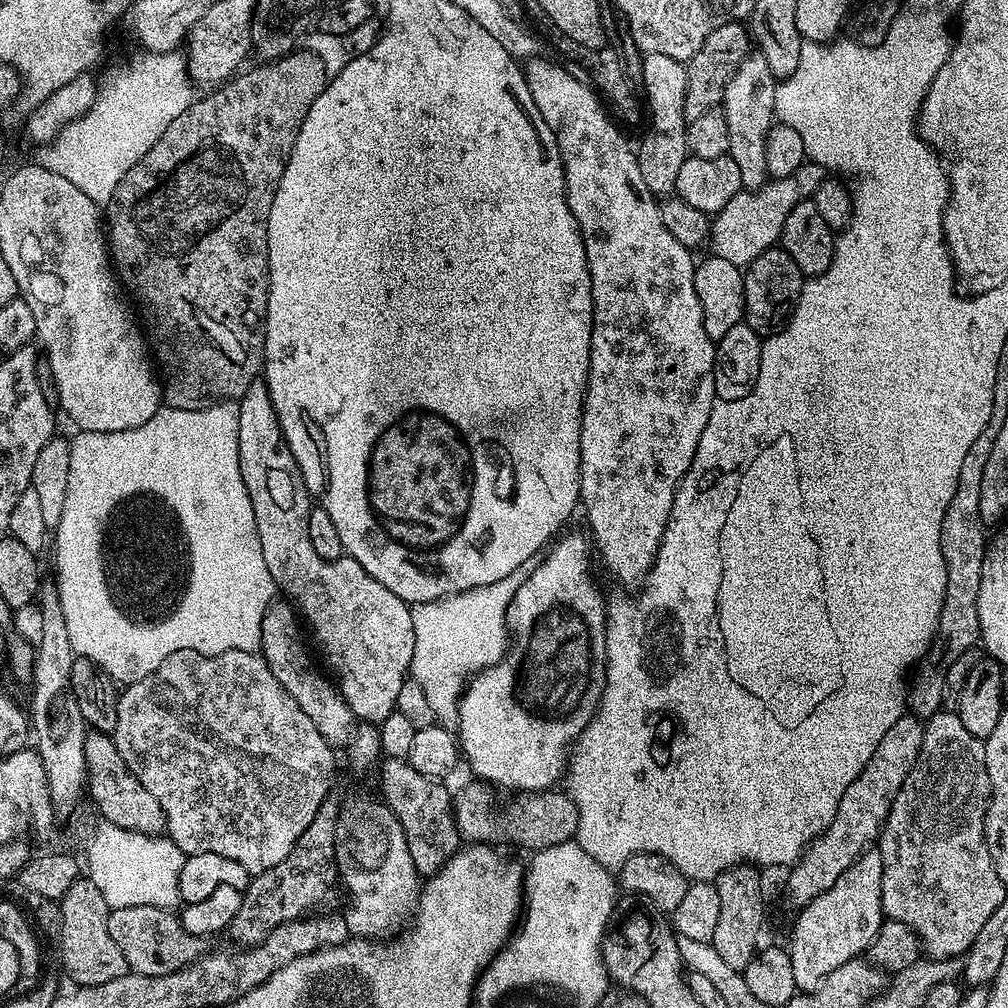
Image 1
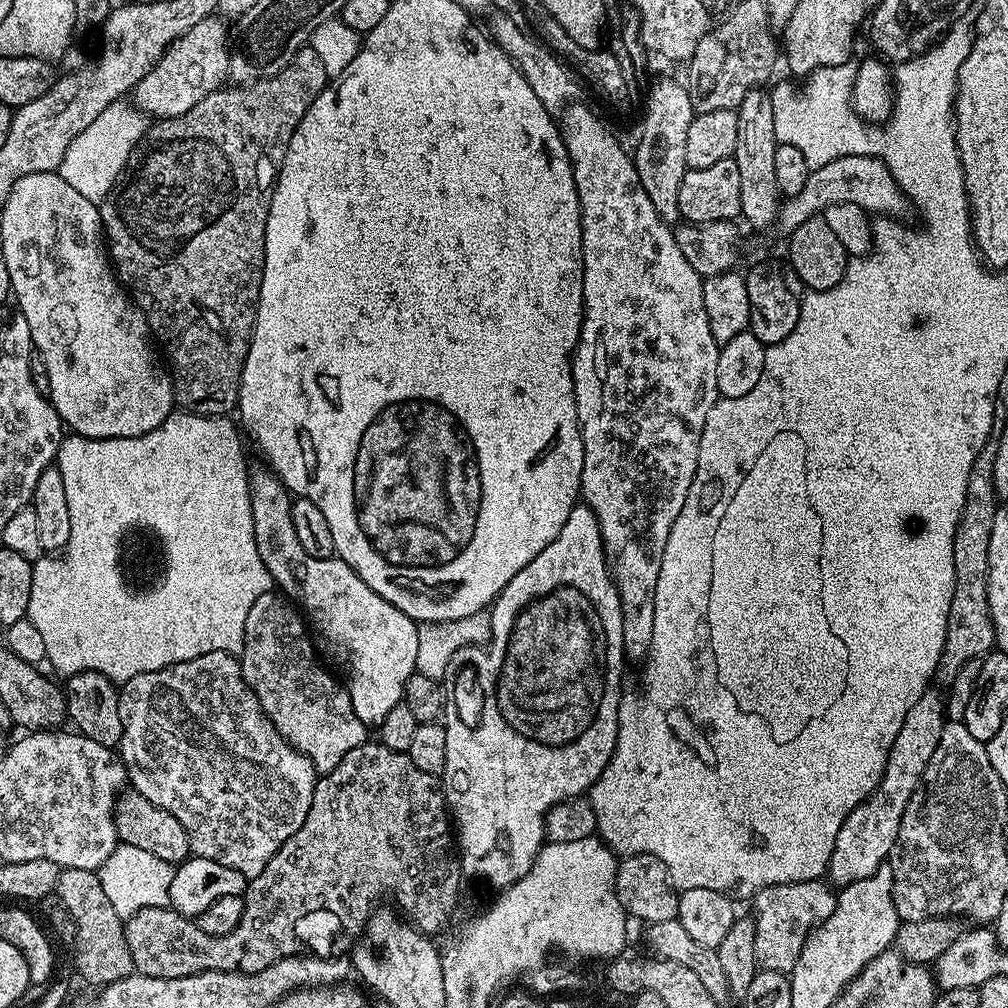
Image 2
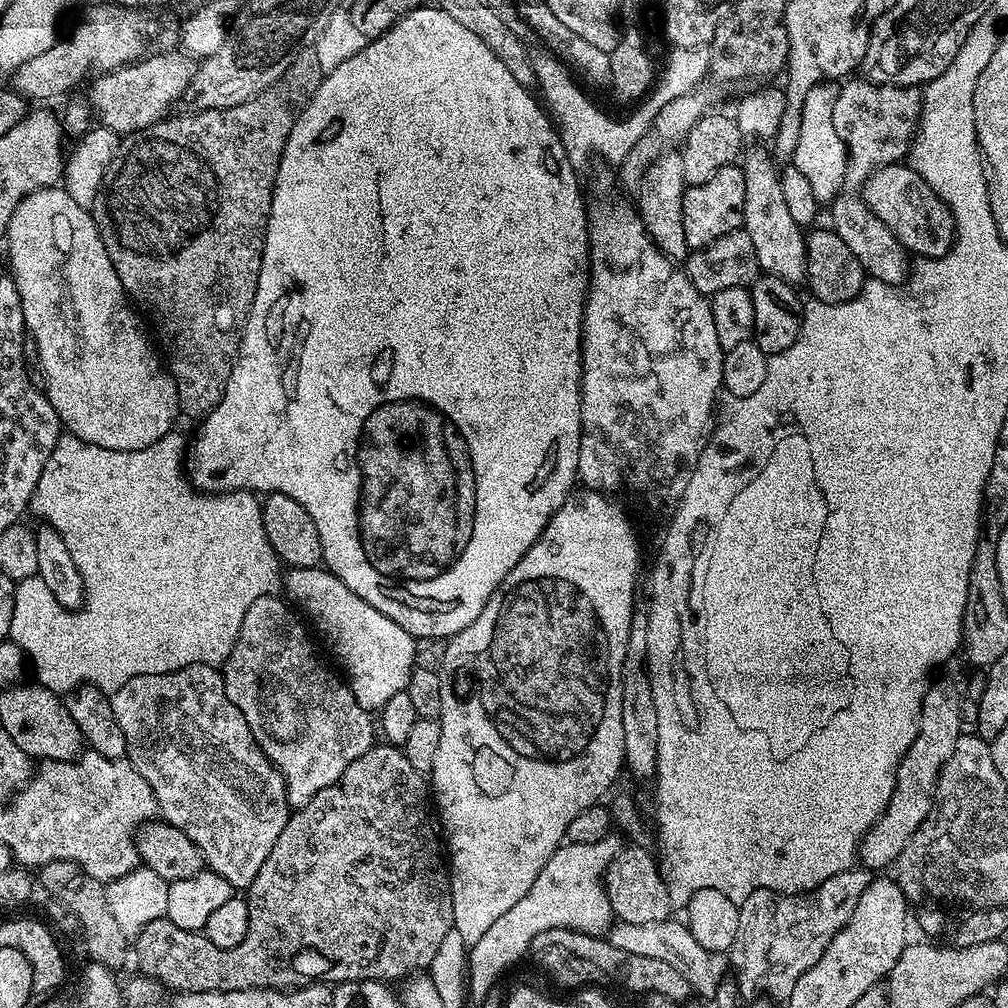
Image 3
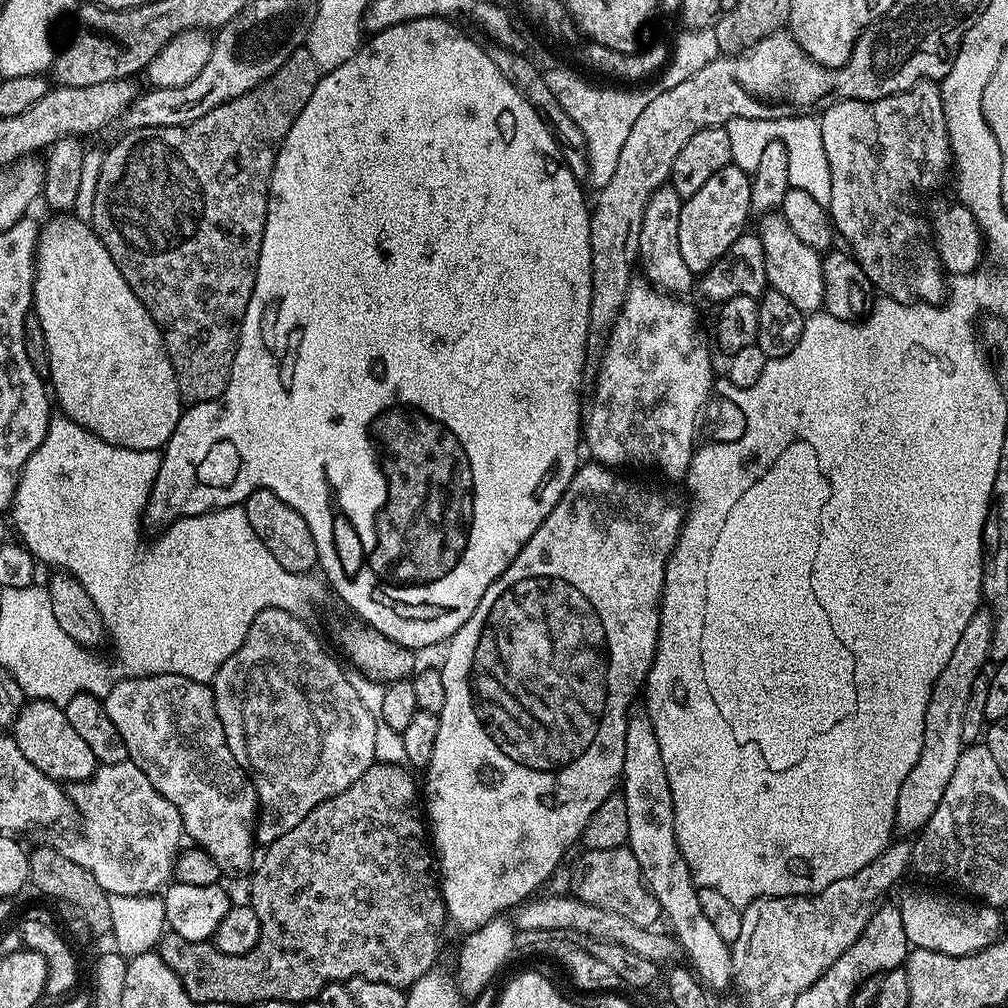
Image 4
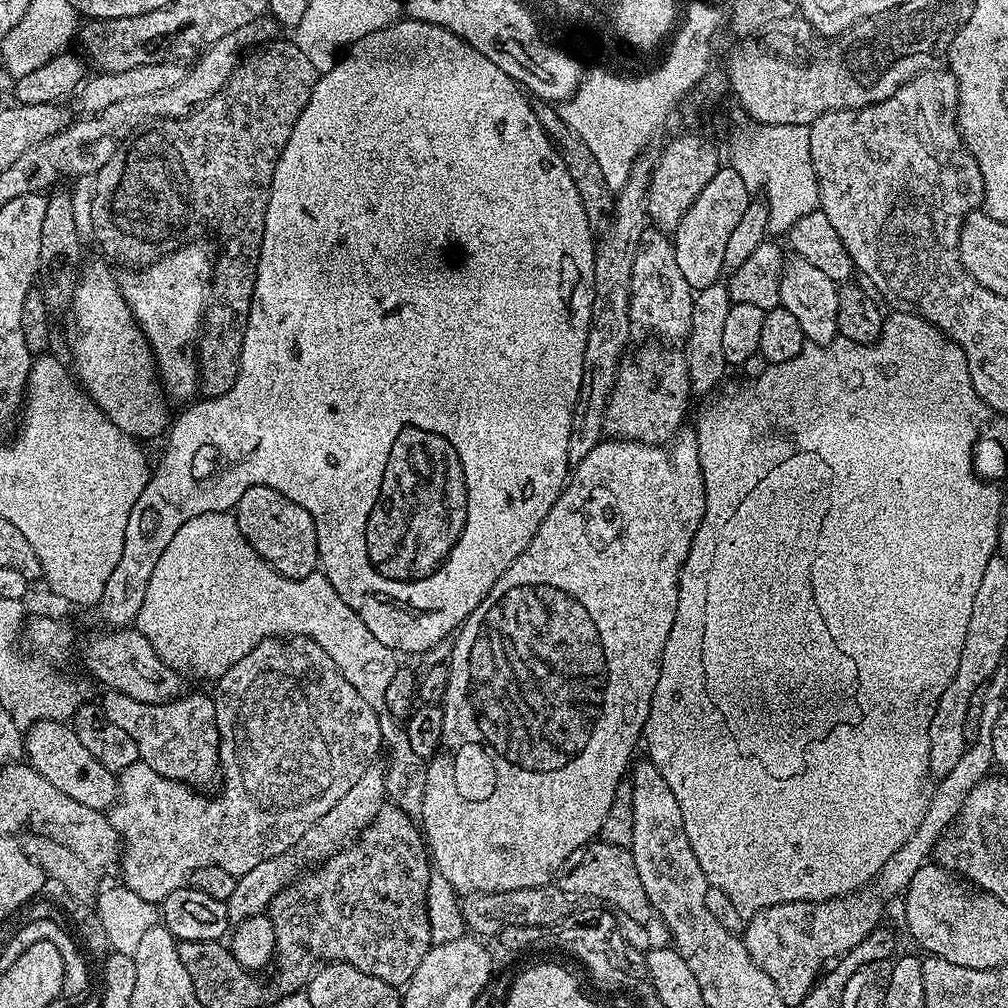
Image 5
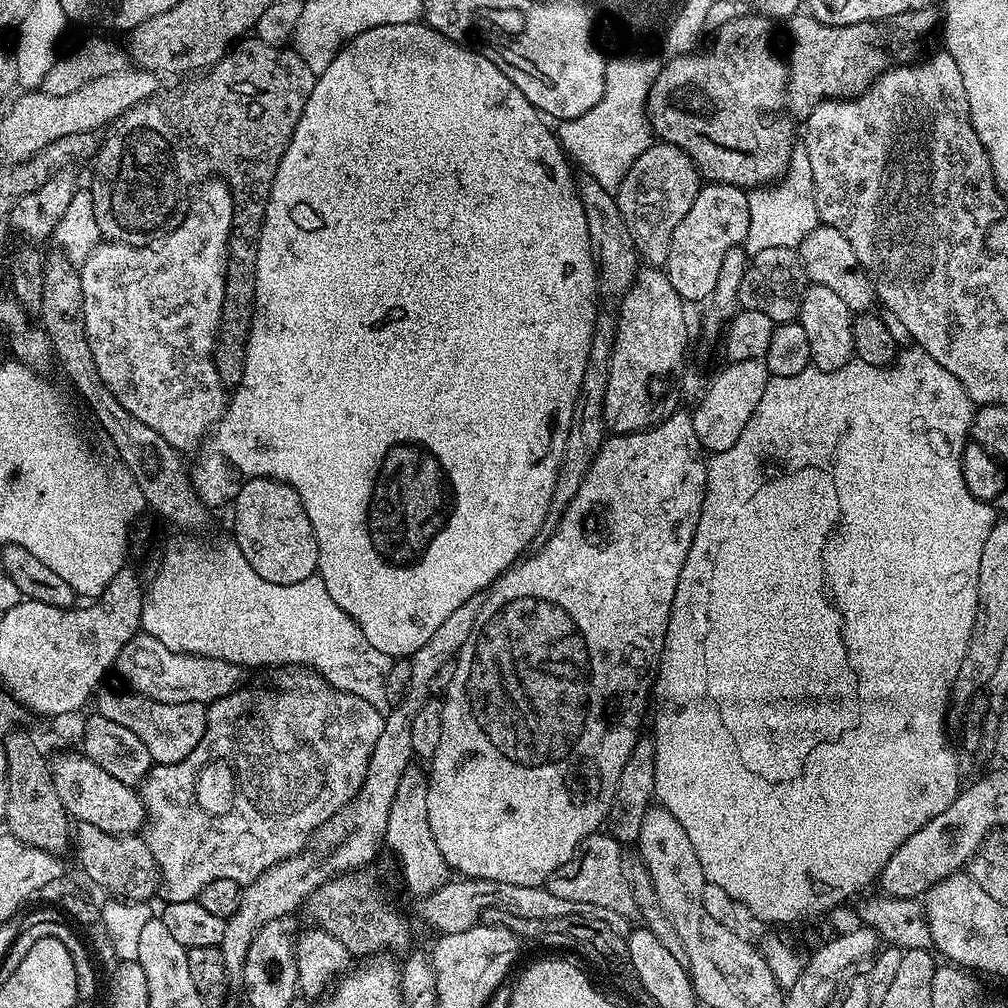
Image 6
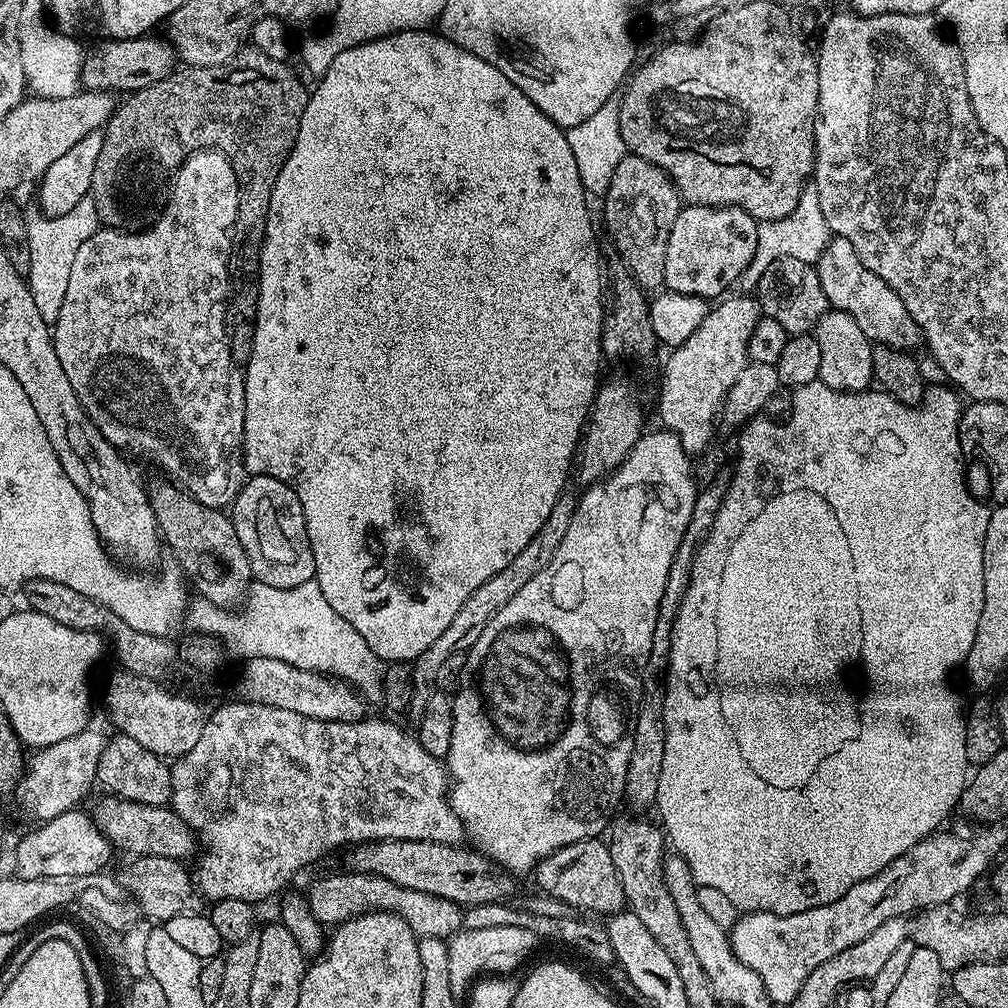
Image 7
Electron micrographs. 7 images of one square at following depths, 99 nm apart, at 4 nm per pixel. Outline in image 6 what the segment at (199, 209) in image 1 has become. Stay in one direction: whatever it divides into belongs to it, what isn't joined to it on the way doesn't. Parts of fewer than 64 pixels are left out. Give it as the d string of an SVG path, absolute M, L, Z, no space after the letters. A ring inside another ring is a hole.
M244 38L222 57L211 68L193 75L184 84L184 88L176 88L169 96L157 94L134 106L129 112L120 117L118 123L111 129L108 137L103 137L97 147L92 168L92 185L90 191L94 198L94 218L98 218L98 230L105 241L114 244L148 244L166 232L173 232L188 215L190 197L194 186L209 178L219 178L232 191L232 232L228 236L228 267L224 270L224 305L220 315L220 330L216 334L216 349L214 350L214 366L218 370L218 378L225 386L235 386L242 382L242 374L246 370L246 346L248 335L252 329L252 313L256 307L256 247L260 241L260 225L264 222L266 206L268 205L268 191L272 188L274 174L278 174L278 162L282 162L282 154L286 154L286 146L290 146L290 138L294 138L294 130L298 126L298 118L302 118L302 110L306 110L306 102L316 85L317 73L302 62L302 58L291 47L270 46L266 42L255 38Z

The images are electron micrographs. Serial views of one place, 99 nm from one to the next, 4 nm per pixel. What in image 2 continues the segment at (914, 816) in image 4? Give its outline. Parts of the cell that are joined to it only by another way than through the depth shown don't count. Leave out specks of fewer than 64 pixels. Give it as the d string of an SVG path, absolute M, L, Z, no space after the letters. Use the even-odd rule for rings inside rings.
M935 690L924 692L922 698L910 706L910 714L906 714L906 722L902 730L898 730L898 738L890 750L880 787L849 814L846 822L842 822L842 830L838 830L826 873L833 885L843 886L870 878L870 874L891 857L898 826L902 826L902 814L919 788L926 766L930 766L930 758L934 758L934 750L938 750L945 723L946 700Z

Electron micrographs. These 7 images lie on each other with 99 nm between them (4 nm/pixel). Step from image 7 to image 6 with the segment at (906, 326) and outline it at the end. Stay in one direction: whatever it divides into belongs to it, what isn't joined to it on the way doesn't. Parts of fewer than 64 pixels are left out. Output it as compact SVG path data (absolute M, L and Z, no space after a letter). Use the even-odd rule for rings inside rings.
M819 223L817 227L802 239L798 247L798 255L804 267L805 277L811 283L818 286L827 286L833 294L838 294L842 302L853 314L864 314L873 303L877 303L876 287L872 284L872 279L864 273L863 266L858 262L858 254L850 250L850 242L842 238L839 230L834 230L834 226Z

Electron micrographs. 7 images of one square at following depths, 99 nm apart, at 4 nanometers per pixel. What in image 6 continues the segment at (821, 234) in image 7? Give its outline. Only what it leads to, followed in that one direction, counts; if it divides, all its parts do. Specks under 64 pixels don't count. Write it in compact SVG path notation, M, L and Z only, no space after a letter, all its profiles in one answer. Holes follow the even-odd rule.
M802 146L795 147L791 161L779 181L761 185L748 192L750 230L742 247L751 258L764 250L796 248L819 224L817 199L814 198L813 175L809 155Z

